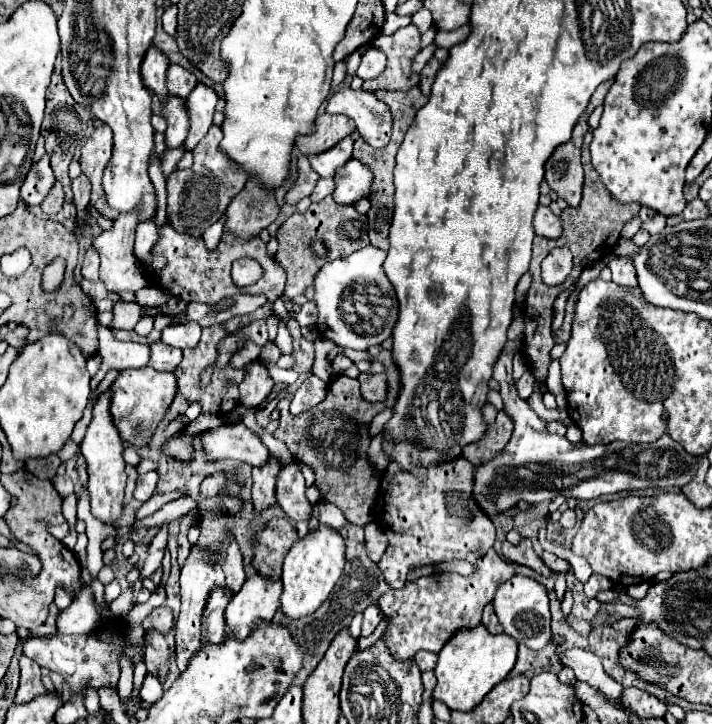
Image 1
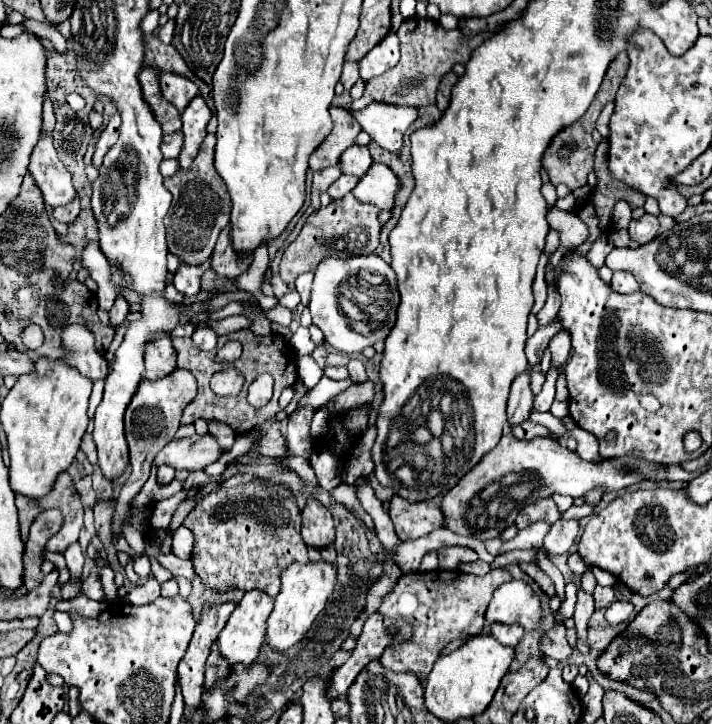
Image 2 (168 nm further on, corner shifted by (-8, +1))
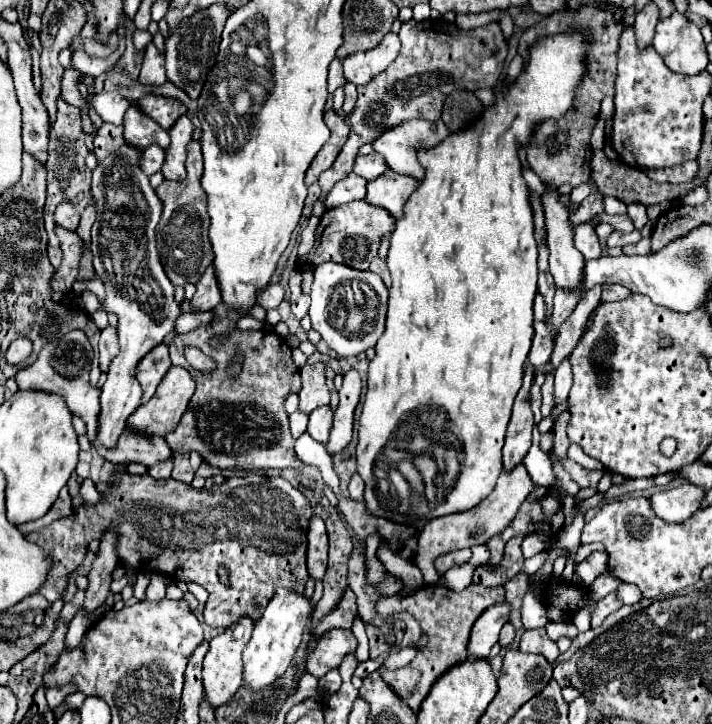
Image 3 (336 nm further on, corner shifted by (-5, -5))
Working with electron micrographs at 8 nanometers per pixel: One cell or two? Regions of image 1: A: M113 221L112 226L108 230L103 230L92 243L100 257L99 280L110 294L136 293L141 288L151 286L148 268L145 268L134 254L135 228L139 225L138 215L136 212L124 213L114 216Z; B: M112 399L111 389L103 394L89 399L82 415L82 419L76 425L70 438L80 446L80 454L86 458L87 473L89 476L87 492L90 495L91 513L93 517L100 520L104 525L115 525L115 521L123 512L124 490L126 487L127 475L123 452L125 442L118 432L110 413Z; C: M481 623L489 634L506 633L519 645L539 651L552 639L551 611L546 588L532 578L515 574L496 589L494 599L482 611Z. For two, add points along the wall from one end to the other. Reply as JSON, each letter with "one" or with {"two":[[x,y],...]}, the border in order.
{"A":"one","B":{"two":[[96,396],[91,408],[91,419],[84,432],[80,447]]},"C":{"two":[[491,603],[493,612],[504,632]]}}

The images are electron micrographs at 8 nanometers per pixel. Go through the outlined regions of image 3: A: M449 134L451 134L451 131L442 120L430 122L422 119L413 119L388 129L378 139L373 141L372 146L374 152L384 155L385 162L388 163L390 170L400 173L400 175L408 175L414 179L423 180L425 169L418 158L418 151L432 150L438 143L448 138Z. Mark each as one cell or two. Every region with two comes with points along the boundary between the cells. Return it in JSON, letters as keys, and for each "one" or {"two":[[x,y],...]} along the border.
{"A":"one"}

